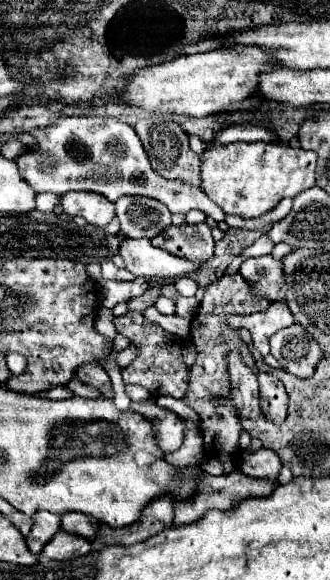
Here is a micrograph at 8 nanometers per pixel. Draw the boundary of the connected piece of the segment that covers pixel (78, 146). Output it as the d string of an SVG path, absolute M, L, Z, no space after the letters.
M64 117L52 127L40 129L36 133L36 141L36 151L28 151L16 159L22 179L36 193L50 191L64 195L68 191L96 191L108 201L116 201L122 195L144 195L162 201L170 209L170 213L188 213L190 209L200 209L214 221L224 219L224 211L212 199L208 199L202 187L188 185L182 179L170 181L160 173L154 173L136 131L124 121L98 121L98 117Z

